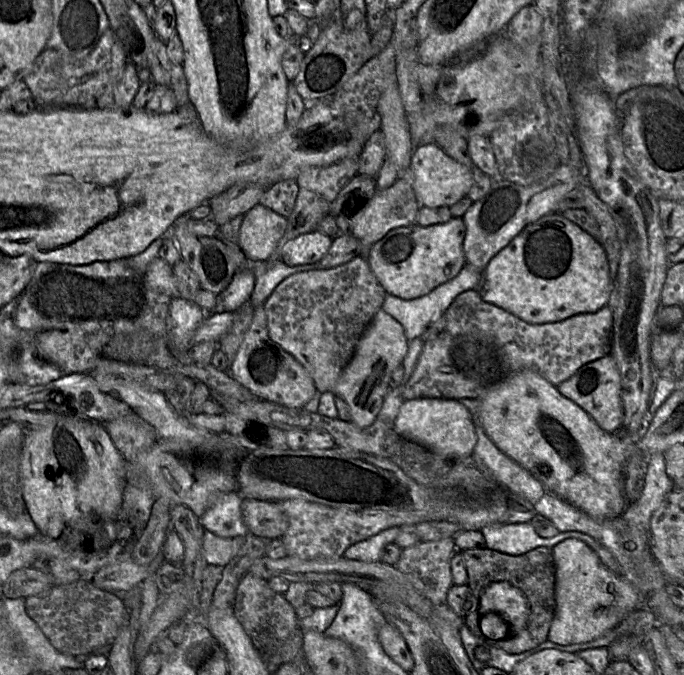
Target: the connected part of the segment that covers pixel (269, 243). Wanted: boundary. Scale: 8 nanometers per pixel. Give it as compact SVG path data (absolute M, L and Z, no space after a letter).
M258 204L244 215L238 244L248 259L268 261L286 228L285 217Z

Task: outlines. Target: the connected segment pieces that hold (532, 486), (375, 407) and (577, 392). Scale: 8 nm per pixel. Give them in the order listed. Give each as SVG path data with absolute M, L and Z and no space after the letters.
M457 399L471 413L476 433L473 459L484 467L492 478L516 495L534 505L545 495L543 485L526 469L502 452L487 436L482 426L478 411L478 400Z
M382 308L379 309L362 334L352 359L333 390L335 396L343 398L349 405L352 423L365 428L375 422L389 389L391 375L407 353L408 342L401 324Z
M610 354L580 367L569 379L555 387L562 396L584 410L602 430L616 434L621 429L624 412L620 374Z

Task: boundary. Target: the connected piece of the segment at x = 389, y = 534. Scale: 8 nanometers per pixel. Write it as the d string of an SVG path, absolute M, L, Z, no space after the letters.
M393 526L380 533L348 547L343 558L366 563L381 562L382 551L389 543L394 543L399 527Z

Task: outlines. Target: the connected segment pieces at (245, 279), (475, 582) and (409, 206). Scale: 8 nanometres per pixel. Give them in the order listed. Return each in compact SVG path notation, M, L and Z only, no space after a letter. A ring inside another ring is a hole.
M250 267L238 270L227 289L221 293L219 312L235 312L250 300L255 285L255 275Z
M538 547L520 556L504 554L488 548L461 551L468 574L467 586L472 594L472 607L463 618L463 623L477 637L488 645L503 650L508 654L519 654L533 649L548 639L550 626L555 616L555 564L552 549ZM506 581L520 589L526 596L530 615L525 628L513 637L492 640L481 629L482 616L479 611L480 596L484 589L493 582Z
M399 178L389 188L377 191L374 196L364 202L360 207L351 212L344 212L335 217L336 225L340 234L347 234L355 237L361 245L361 255L365 258L372 246L386 236L391 230L399 227L416 224L416 216L420 207L412 188L410 179Z

